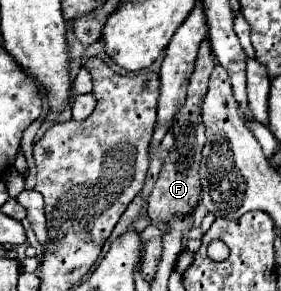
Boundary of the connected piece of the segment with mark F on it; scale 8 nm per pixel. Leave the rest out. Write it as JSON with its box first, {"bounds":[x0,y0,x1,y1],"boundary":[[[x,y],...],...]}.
{"bounds":[149,38,215,224],"boundary":[[[205,38],[201,42],[195,72],[193,72],[189,88],[187,88],[187,100],[181,106],[181,110],[177,112],[177,118],[173,118],[173,126],[169,130],[175,136],[175,146],[167,154],[163,168],[159,172],[159,178],[157,178],[153,192],[149,196],[149,218],[155,222],[165,224],[165,218],[169,218],[169,214],[191,214],[199,202],[199,194],[201,194],[199,164],[201,164],[201,150],[205,144],[205,126],[201,122],[201,102],[203,102],[205,92],[207,92],[209,74],[213,68],[215,68],[213,52],[209,46],[209,38]]]}

